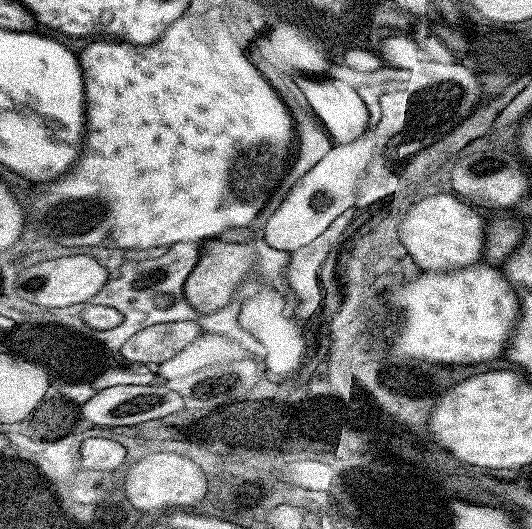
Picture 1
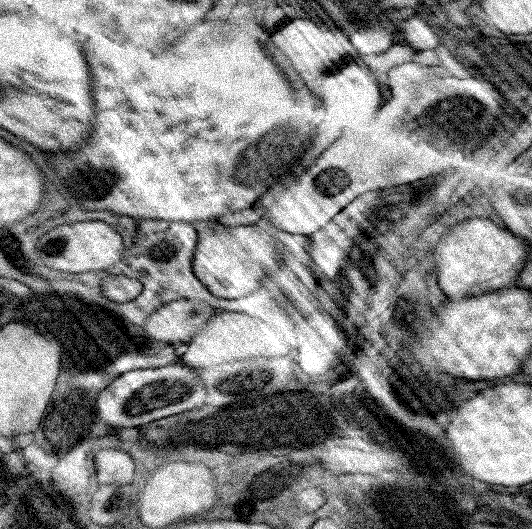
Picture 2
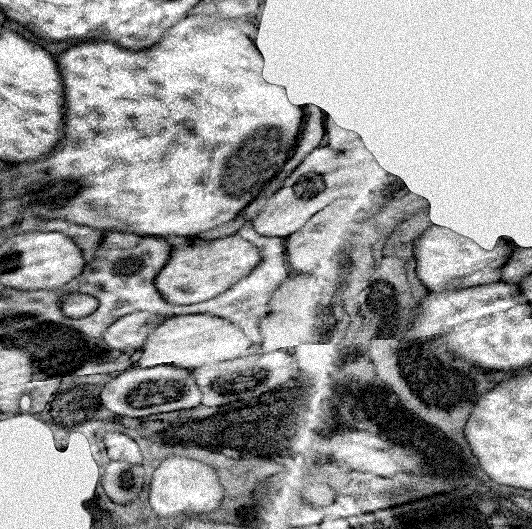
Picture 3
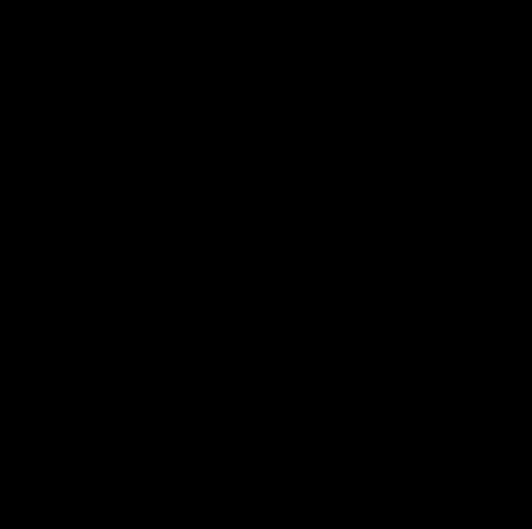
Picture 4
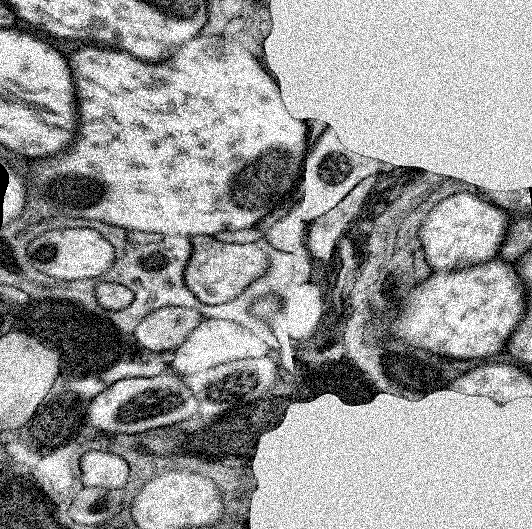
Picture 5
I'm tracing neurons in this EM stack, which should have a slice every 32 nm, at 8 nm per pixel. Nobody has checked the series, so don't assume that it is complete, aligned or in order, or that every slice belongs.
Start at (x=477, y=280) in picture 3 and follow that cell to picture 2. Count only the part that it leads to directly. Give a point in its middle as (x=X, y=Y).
(x=474, y=258)

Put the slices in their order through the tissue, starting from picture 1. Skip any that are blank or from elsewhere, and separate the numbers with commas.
1, 5, 2, 3

